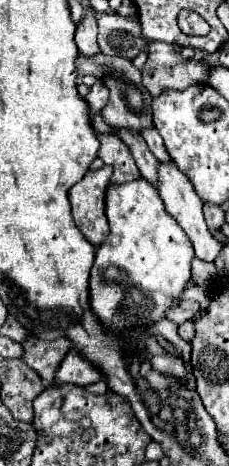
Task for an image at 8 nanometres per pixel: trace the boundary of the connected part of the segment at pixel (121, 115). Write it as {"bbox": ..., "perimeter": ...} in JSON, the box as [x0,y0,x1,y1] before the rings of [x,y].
{"bbox":[78,55,154,133],"perimeter":[[[78,55],[78,73],[88,75],[98,71],[98,67],[104,67],[104,81],[110,87],[110,99],[106,103],[106,107],[102,109],[102,117],[110,127],[118,127],[118,129],[132,129],[136,133],[142,133],[146,129],[154,127],[152,121],[152,95],[148,93],[148,89],[142,85],[140,79],[140,71],[124,57],[108,57],[108,55],[96,55],[96,57],[80,57]]]}

